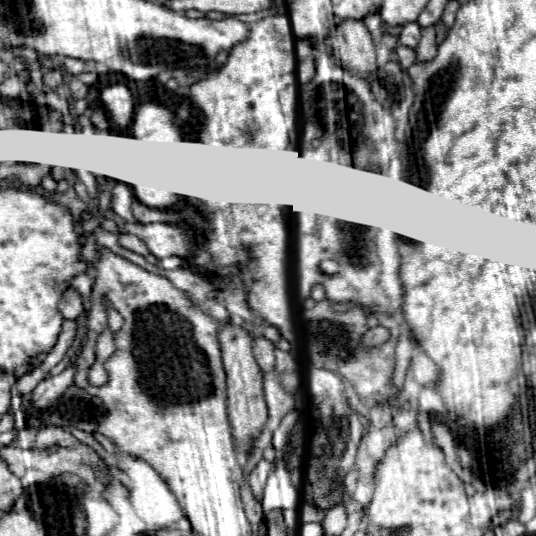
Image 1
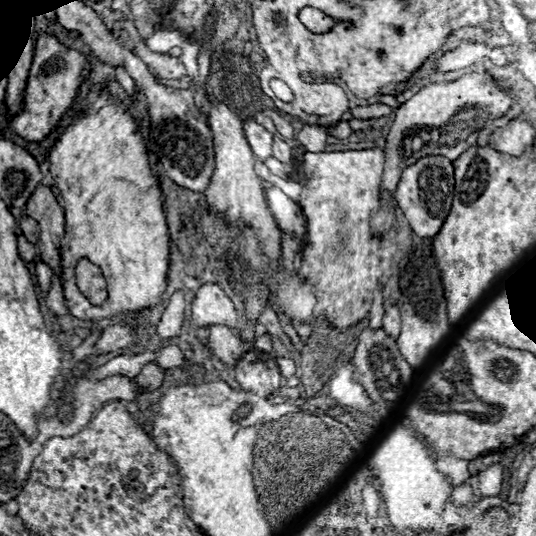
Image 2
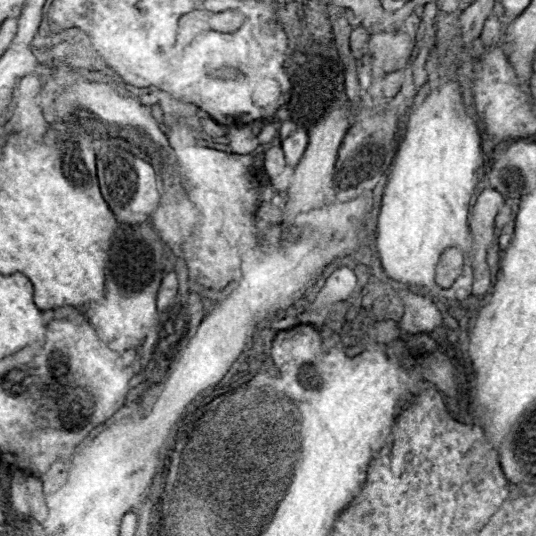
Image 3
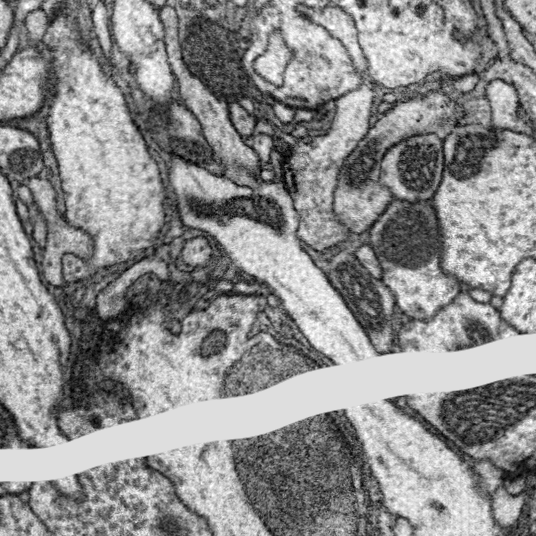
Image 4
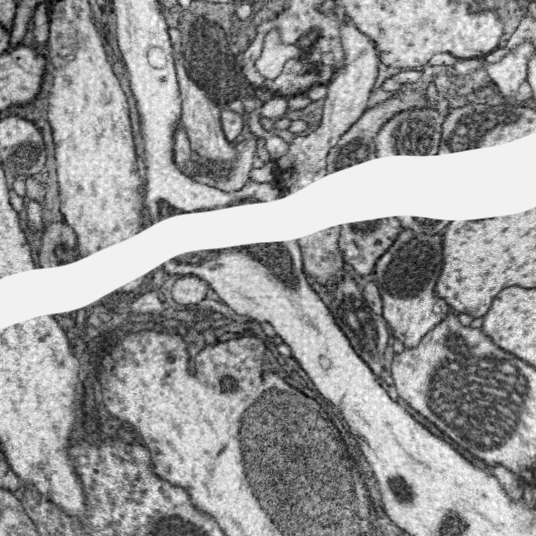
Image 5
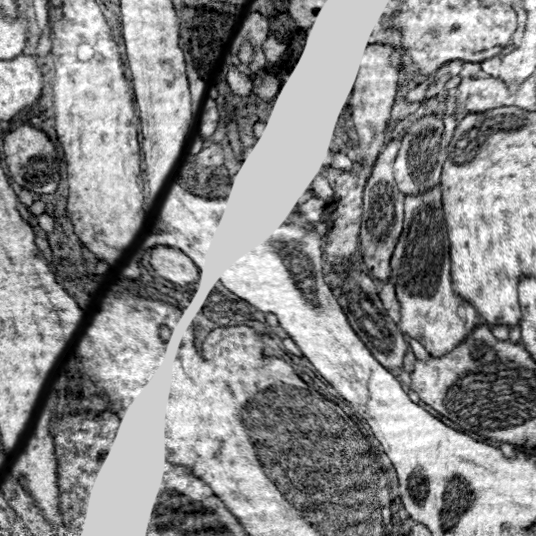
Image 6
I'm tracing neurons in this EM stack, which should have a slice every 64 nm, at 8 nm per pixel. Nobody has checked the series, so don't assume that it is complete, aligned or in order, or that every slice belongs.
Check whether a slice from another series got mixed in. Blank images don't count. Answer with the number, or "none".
1

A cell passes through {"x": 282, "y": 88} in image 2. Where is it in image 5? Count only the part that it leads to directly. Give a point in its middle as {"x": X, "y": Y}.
{"x": 274, "y": 56}

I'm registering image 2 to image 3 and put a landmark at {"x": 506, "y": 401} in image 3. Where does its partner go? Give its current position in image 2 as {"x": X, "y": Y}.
{"x": 27, "y": 412}

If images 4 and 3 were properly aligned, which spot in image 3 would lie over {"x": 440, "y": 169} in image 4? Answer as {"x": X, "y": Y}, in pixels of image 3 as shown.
{"x": 99, "y": 174}

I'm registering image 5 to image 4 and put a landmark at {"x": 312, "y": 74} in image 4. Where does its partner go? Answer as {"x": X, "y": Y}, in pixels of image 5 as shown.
{"x": 306, "y": 67}

